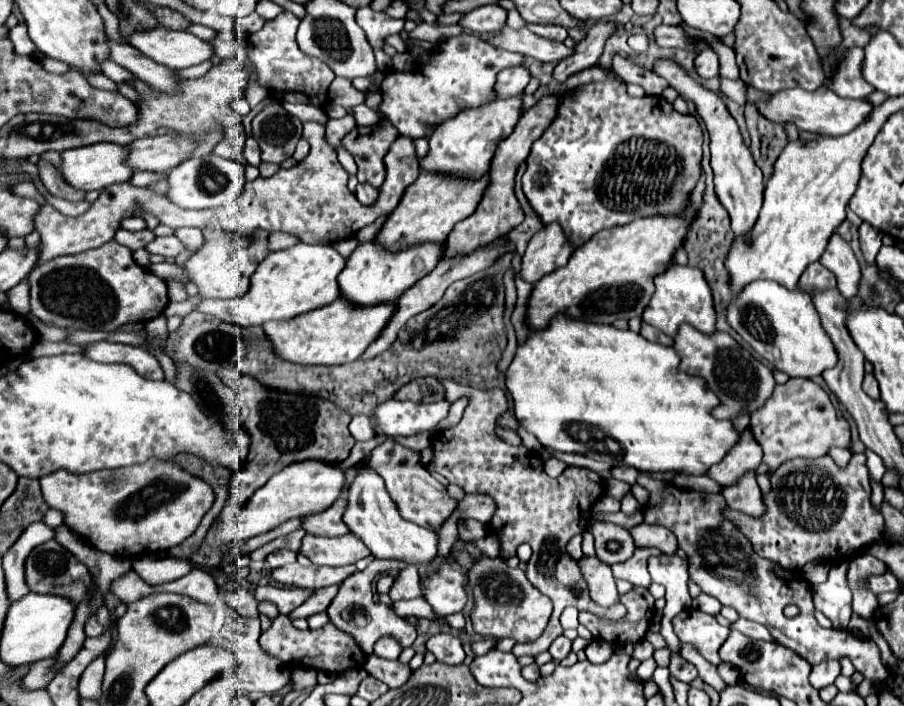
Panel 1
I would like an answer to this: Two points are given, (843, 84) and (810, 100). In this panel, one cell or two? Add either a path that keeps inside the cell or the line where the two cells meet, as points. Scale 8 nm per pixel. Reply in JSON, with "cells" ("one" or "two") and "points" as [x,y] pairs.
{"cells":"two","points":[[830,86],[833,89],[833,92],[836,92],[838,95],[840,95],[840,97],[850,99],[867,98]]}

